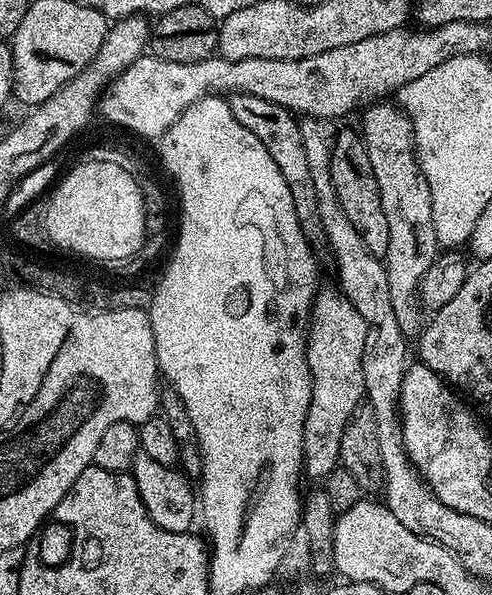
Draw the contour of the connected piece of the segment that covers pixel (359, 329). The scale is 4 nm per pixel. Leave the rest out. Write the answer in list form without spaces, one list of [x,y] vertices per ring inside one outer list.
[[[337,287],[319,288],[314,294],[314,305],[310,309],[310,324],[306,330],[306,358],[310,372],[310,406],[304,419],[304,443],[302,444],[302,467],[305,476],[324,479],[339,468],[340,438],[344,435],[344,427],[348,427],[348,419],[363,404],[366,396],[364,387],[364,339],[366,324],[360,311],[352,307],[352,303]]]

